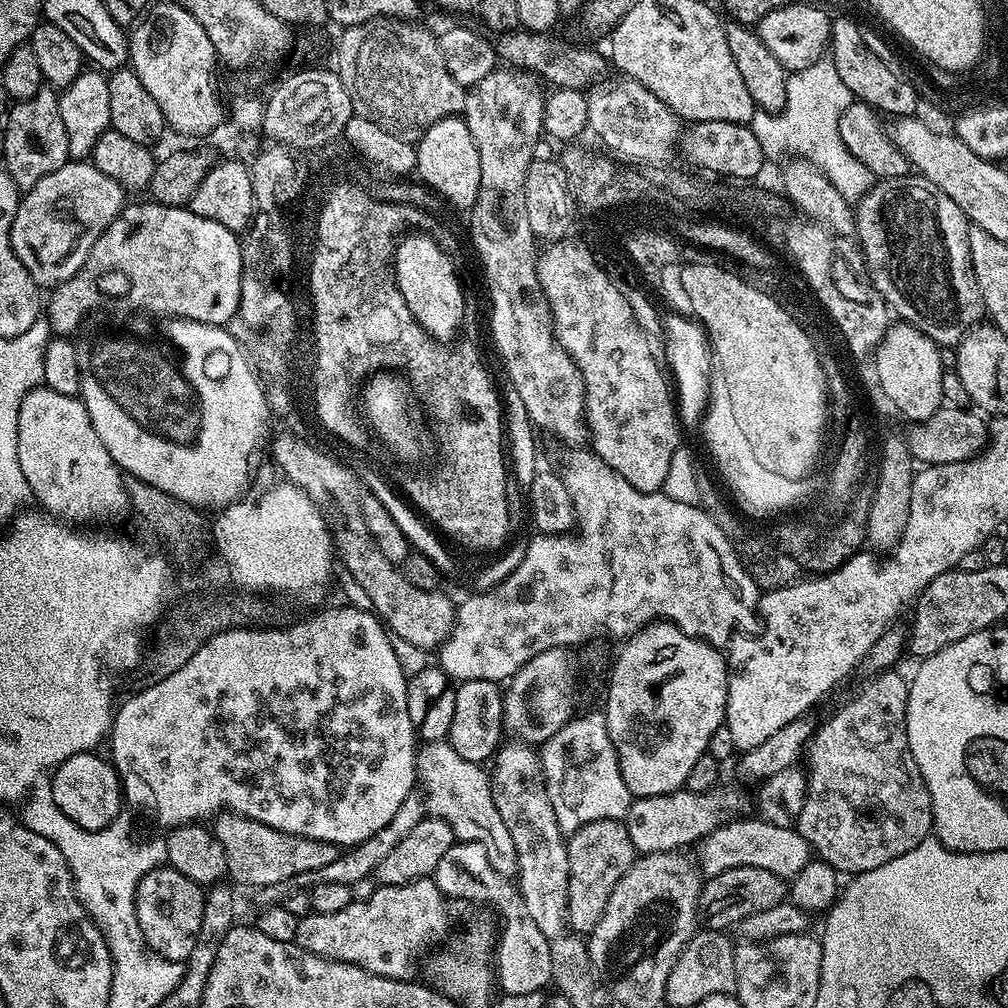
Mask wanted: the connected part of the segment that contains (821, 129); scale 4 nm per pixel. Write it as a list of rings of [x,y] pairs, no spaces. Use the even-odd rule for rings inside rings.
[[[830,66],[808,69],[800,78],[804,84],[798,84],[798,80],[797,75],[789,75],[786,106],[781,113],[773,114],[757,109],[752,115],[749,128],[762,146],[767,159],[793,156],[816,165],[814,148],[818,140],[828,140],[828,138],[841,140],[837,130],[839,120],[853,103],[854,97],[846,86],[842,86],[842,80]],[[817,80],[820,84],[815,84]]]

